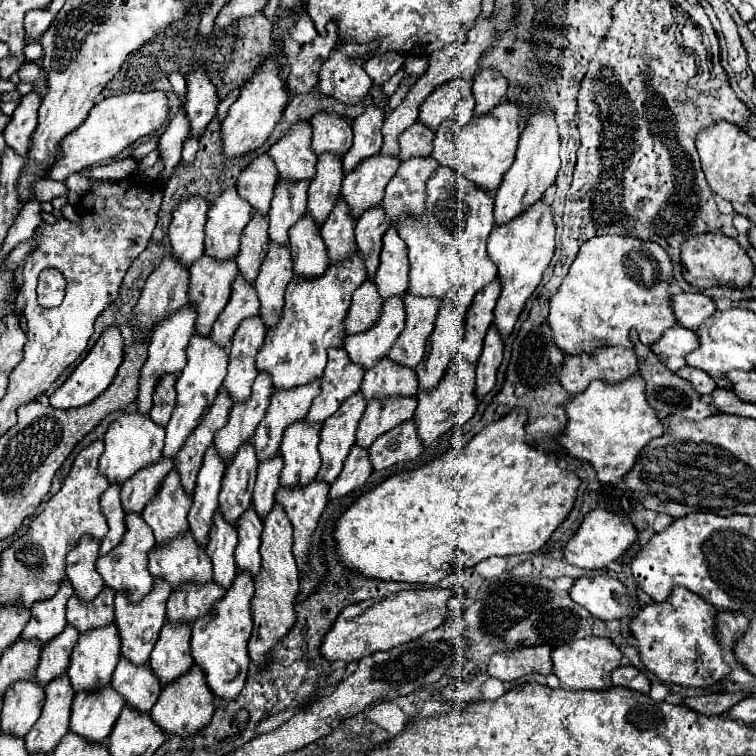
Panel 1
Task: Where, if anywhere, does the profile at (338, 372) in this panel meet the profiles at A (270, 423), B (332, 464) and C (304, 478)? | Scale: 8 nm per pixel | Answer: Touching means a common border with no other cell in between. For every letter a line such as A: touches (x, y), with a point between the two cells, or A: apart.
A: touches (313, 398)
B: touches (340, 405)
C: touches (313, 424)

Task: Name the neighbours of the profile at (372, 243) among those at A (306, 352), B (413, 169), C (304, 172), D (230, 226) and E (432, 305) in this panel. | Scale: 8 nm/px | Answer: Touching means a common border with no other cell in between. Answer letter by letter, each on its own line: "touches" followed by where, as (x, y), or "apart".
A: touches (363, 265)
B: touches (385, 215)
C: apart
D: apart
E: apart

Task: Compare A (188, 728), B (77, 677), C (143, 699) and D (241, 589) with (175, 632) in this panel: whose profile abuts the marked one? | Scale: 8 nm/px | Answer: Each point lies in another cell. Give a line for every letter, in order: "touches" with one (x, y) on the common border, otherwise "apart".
A: touches (179, 678)
B: apart
C: touches (155, 675)
D: touches (189, 646)

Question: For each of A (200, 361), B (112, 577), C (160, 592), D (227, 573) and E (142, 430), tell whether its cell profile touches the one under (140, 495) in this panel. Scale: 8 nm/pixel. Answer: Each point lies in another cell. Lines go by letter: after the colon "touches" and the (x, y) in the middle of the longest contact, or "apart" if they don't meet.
A: touches (168, 458)
B: touches (133, 513)
C: apart
D: apart
E: touches (141, 470)

